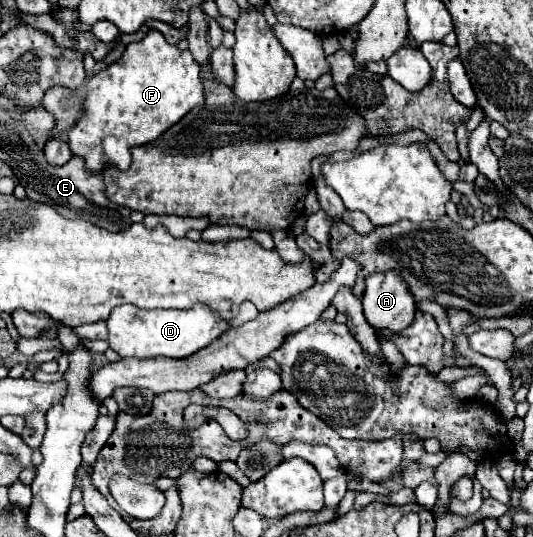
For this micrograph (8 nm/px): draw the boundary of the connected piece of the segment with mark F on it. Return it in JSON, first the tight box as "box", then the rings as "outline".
{"box":[69,29,205,173],"outline":[[[151,29],[141,41],[129,43],[115,63],[87,79],[83,115],[69,131],[69,147],[73,155],[85,159],[85,169],[89,173],[103,173],[109,167],[115,167],[119,171],[129,169],[133,147],[155,141],[195,105],[205,103],[199,71],[201,69],[189,51],[179,51],[175,45],[169,45],[165,37],[155,29]]]}

